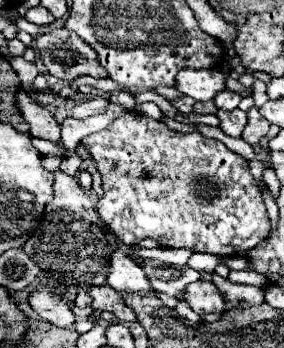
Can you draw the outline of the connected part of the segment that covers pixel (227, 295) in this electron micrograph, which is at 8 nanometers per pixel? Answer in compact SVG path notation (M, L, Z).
M213 274L213 284L219 288L225 308L251 308L259 306L263 302L263 290L255 286L245 286L245 284L233 284L227 278L221 278Z

